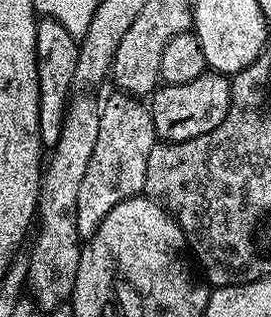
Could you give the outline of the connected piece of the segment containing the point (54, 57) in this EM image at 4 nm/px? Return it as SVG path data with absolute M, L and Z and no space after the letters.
M48 19L38 20L35 31L35 51L39 71L39 139L46 150L52 151L63 135L67 102L74 92L75 63L79 63L79 41L62 25Z

